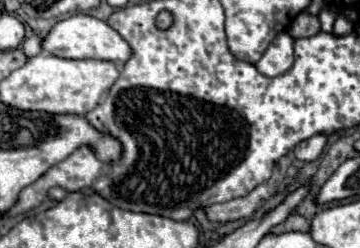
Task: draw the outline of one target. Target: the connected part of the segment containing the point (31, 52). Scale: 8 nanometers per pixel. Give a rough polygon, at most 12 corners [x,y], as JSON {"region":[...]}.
{"region":[[37,35],[27,37],[23,51],[27,57],[41,53],[41,39]]}

